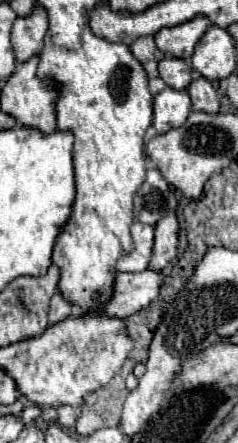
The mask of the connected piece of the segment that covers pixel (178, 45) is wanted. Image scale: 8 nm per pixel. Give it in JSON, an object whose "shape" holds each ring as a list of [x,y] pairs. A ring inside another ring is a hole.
{"shape":[[[193,17],[191,21],[185,21],[183,25],[161,29],[155,35],[157,49],[163,51],[165,55],[173,55],[173,57],[181,57],[189,61],[197,41],[205,35],[209,25],[211,21],[207,21],[207,17]]]}

